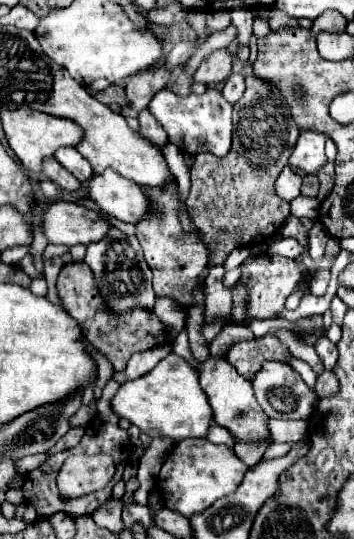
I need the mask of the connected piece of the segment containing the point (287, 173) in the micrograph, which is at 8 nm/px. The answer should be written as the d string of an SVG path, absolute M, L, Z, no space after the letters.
M286 165L280 173L280 177L276 179L276 191L282 199L286 201L292 201L294 197L300 195L300 185L302 185L302 177L296 175L290 165Z

